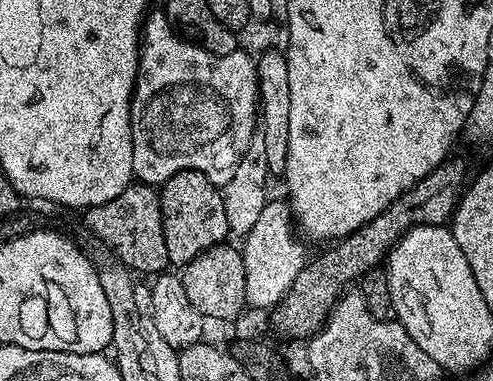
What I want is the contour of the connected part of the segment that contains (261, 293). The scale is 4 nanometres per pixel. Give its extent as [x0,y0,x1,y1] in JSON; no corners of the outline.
[240,200,307,311]

